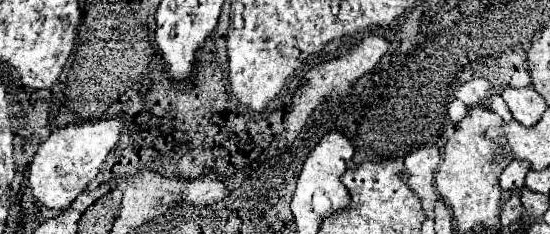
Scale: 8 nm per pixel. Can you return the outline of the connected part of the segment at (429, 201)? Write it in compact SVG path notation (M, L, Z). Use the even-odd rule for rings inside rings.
M429 144L429 146L421 146L421 148L413 150L403 160L405 168L409 172L407 186L421 196L423 212L427 218L435 216L433 210L435 210L435 202L439 200L439 194L433 186L433 180L435 180L435 170L437 170L441 158L443 158L443 152Z

